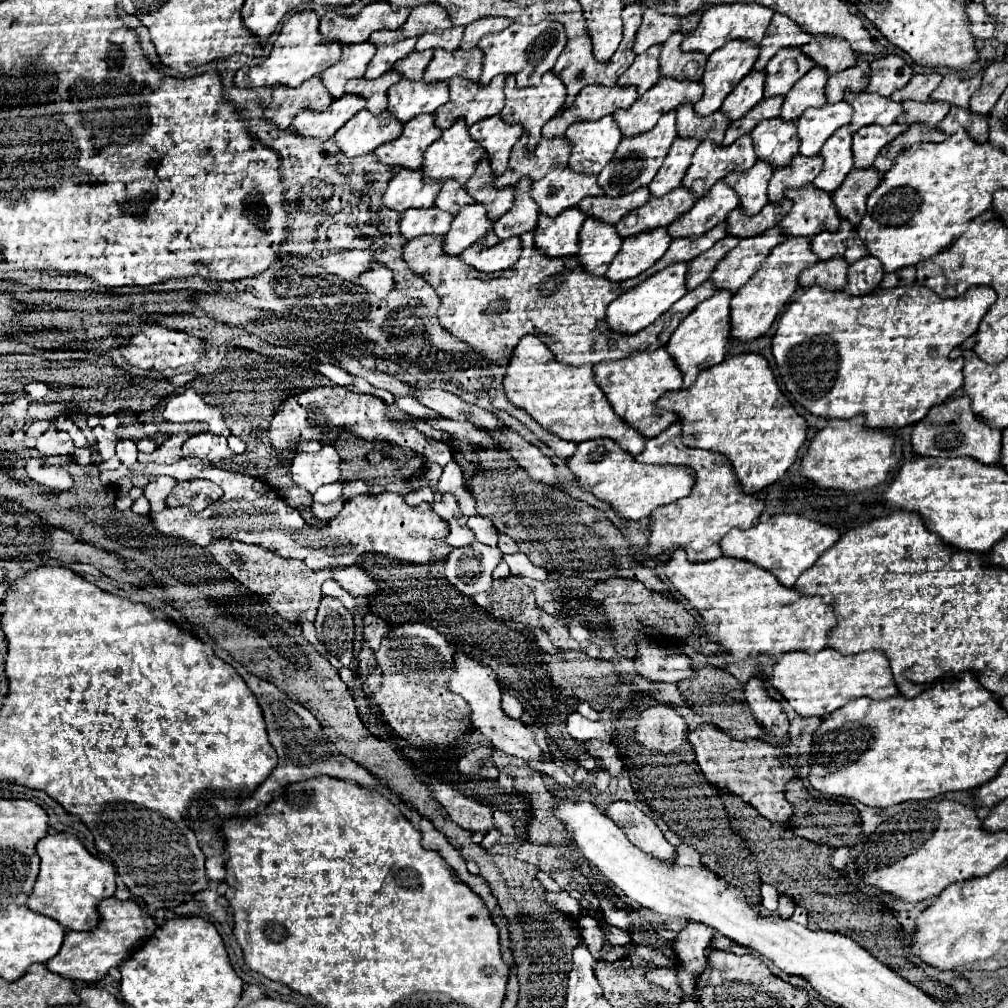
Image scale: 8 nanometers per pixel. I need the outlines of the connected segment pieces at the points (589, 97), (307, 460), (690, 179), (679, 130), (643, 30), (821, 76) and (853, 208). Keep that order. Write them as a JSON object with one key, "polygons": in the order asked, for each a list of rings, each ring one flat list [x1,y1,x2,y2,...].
{"polygons":[[[586,86,574,100,574,106,560,112,556,118,546,122,542,130,542,138,558,138,566,132,566,128,574,122,582,120,598,120,602,116,614,114,618,108,630,108,638,98,634,86,630,88,606,88,606,86]],[[326,444,316,454,296,454,290,466,294,482,314,494,320,486,338,482,340,478,340,456,334,446]],[[750,136,738,138,732,146,714,146,712,142,702,142,692,156,692,164,682,180,682,186,692,192,698,200,708,194,708,190,730,172,744,172,756,162,754,146]],[[684,104,676,110,676,134,680,138,712,140,714,144,722,144,728,124,730,124,728,118,720,110,706,118,696,116,690,104]],[[644,10,642,14,642,26,636,32,636,42,634,42,634,54,642,54,648,50,648,46,654,44,664,44,666,38,674,32,680,34,690,34,690,30,694,30,694,26,698,26,702,14,690,14,688,18,674,18,674,16,666,16,660,14,658,10]],[[812,68,806,76,802,76,790,94,784,96,782,112,780,116,784,120,796,120,806,108,820,108,826,102,824,86,826,86,828,74,824,68]],[[854,168,846,176,842,186,832,194,838,216,850,220,850,224,856,228,866,212,866,198,878,186,878,182,880,182,880,172,876,172,874,168,868,170]]]}

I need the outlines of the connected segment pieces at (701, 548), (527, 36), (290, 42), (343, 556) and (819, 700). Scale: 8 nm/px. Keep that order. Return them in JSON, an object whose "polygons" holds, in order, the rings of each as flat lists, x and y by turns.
{"polygons":[[[676,422,672,424,670,428,666,428,660,436,656,438,650,438,646,442,646,448,636,456,636,462,642,462,642,464,672,464,672,466,688,466,694,470,694,486,692,486,692,492,690,496,670,504,670,506,664,506,664,508,658,508,650,514,650,536,646,540,646,550,640,552,644,558,656,558,664,552,672,552,672,550,686,550,688,554,688,560,690,562,708,562,708,560,716,560,720,558,720,546,718,542,732,530,732,528,740,528,740,530,748,530,750,526,756,524,758,516,762,514,764,510,764,502,758,500,756,496,752,494,744,494,740,484,734,482,734,470,730,468,730,462,724,454,714,454,714,452,708,452,708,450,694,450,694,448,686,448,682,444,682,436,680,436,680,430,682,430,682,424]],[[540,22,534,26,522,26,522,24,510,24,500,34,488,34,478,42,478,48,484,54,482,60,482,74,480,82,490,84,490,80,498,74,514,76,518,88,526,86,538,86,540,78,552,70,556,58,566,46,566,34,564,26,560,22]],[[300,12,286,20,282,26,274,48,270,56,256,68,240,68,234,76,234,86,238,88,262,88,262,86,302,86,306,80,310,80,314,74,320,74,322,70,334,66,340,58,340,44,338,42,326,42,322,34,318,32,318,16,314,12]],[[182,458,172,466,164,466,164,474,170,476,188,476,188,472,196,472,196,478,208,478,216,482,222,486,224,496,202,512,194,512,186,506,166,508,158,514,152,514,152,520,162,534,185,539,202,548,218,538,230,538,246,544,266,546,282,558,304,560,312,570,322,570,326,566,352,566,364,552,378,552,412,564,430,564,430,558,444,560,452,550,444,544,448,526,428,504,408,506,398,494,392,492,384,492,376,498,356,496,346,500,340,514,334,516,328,526,314,528,302,520,298,510,290,508,282,498,276,496,274,490,254,476,228,472,212,464,204,464,198,458]],[[820,650,818,654,806,652,786,652,776,658,770,676,772,688,782,694,782,698,790,704,790,708,804,718,824,718,830,712,846,706,846,702,854,698,890,698,896,696,896,684,892,680,892,672,888,660,882,652,870,650,854,656,844,656,838,650]]]}

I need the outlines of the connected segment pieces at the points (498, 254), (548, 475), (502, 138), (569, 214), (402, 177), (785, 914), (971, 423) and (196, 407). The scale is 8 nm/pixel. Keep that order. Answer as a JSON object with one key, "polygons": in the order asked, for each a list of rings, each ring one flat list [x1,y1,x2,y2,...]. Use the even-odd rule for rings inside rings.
{"polygons":[[[514,236,510,240,498,242,492,248,470,246,470,250,464,250,460,256,470,268,490,274,490,272,500,272,500,270,512,268,516,264,520,252,522,252,520,240]],[[480,428,480,430,484,430,502,450,506,450,510,454,510,458,514,458,518,462,518,466,524,468,530,474,530,478,534,478,538,482,544,482,548,486,558,488,556,466,536,446,528,444,522,436,518,436,510,428,502,428,498,432,486,430,486,428]],[[490,116,470,126,470,138,474,138,488,154,492,174,498,176,506,170,510,150,520,140,522,128,506,124,500,116]],[[578,208,564,210,554,220,550,216,538,216,534,230,534,246,546,258,568,258,578,252,578,230,586,216]],[[398,170,382,196,382,204,396,212,410,208,430,208,438,190,440,184,426,182,422,178,422,170]],[[780,894,778,896,778,916,780,918,790,918,792,912,794,912,796,904,792,904,792,898,786,896,786,894]],[[962,396,948,406,934,406,928,416,918,422,912,430,912,450,920,456,942,456,942,458,956,458,956,456,970,456,982,464,996,464,1000,458,1002,446,1002,432,992,430,980,418,974,416,970,410,970,398],[942,412,942,422,938,424,938,414]],[[190,388,170,396,162,416,168,422,206,422,210,424,212,432,228,436,228,426,224,424,222,412,218,408,210,408,208,404,204,404,202,398]]]}

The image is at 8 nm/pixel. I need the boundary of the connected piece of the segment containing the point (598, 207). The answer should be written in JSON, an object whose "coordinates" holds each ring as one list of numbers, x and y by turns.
{"coordinates":[[642,188,642,190,634,190,632,194,626,194,620,198,608,198,608,196,584,198,578,204,578,208,586,216,598,218,600,222,616,224,624,214,630,214,630,210,640,208,646,200,650,200,650,192,648,192,648,188]]}

